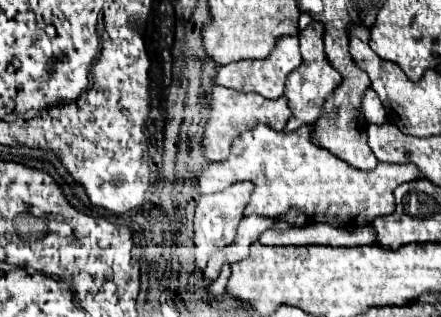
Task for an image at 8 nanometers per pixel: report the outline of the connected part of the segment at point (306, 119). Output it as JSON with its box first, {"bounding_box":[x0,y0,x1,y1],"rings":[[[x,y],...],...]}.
{"bounding_box":[284,23,342,131],"rings":[[[310,23],[304,31],[298,33],[298,37],[300,37],[300,53],[302,53],[302,65],[298,69],[294,69],[288,75],[288,79],[286,79],[284,97],[290,103],[292,117],[288,119],[284,131],[296,131],[302,125],[312,125],[318,119],[318,115],[322,113],[322,105],[324,105],[326,95],[332,93],[340,85],[340,81],[342,81],[340,73],[326,61],[322,35],[324,35],[324,25],[322,23]]]}

